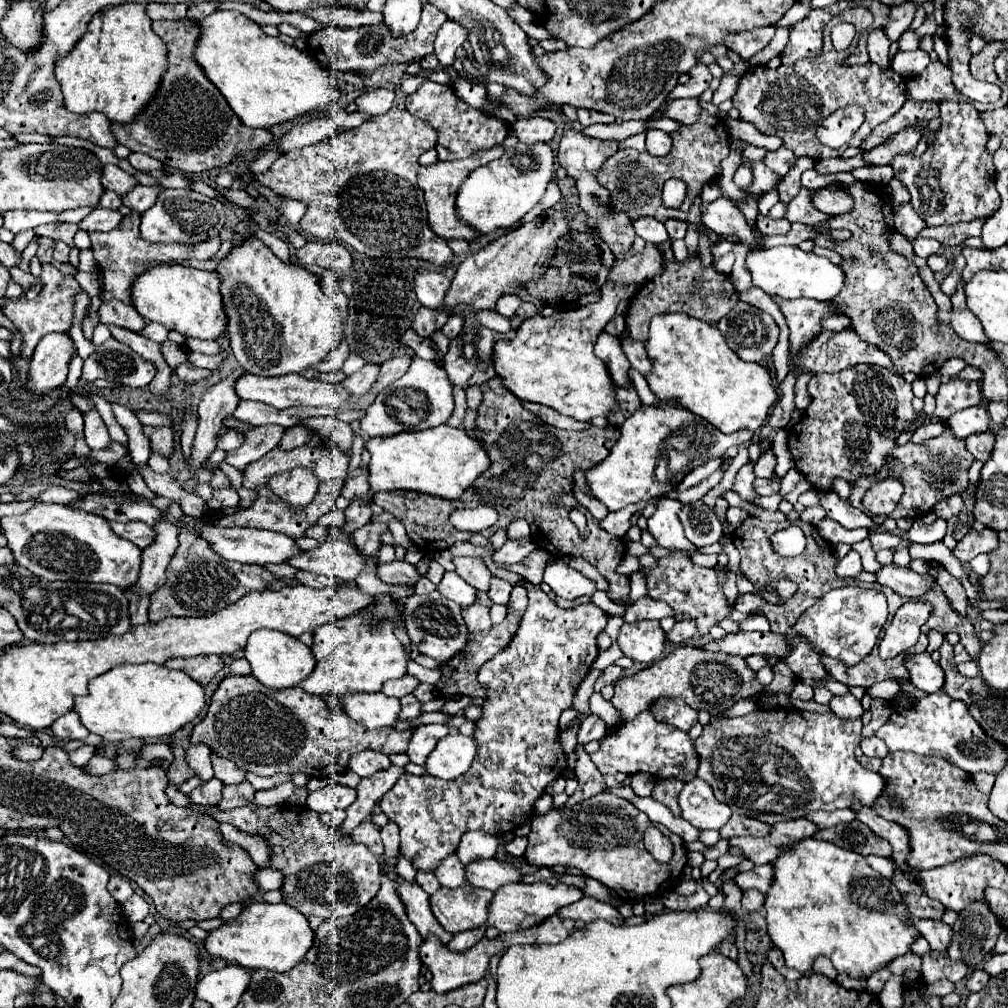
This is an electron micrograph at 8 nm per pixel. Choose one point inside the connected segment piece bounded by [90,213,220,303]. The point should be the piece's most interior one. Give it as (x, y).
(121, 254)

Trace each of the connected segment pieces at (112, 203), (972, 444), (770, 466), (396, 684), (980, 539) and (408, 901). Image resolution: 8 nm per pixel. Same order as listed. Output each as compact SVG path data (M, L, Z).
M106 191L100 199L100 207L106 207L106 209L118 209L120 205L122 205L122 199L112 191Z
M992 431L988 433L976 433L972 437L966 439L966 449L980 461L986 461L992 453L992 447L994 447L994 441L996 441L996 435Z
M768 449L762 453L758 463L754 465L754 473L756 473L756 477L772 477L774 467L776 467L776 455L772 449Z
M404 675L400 679L394 679L394 681L386 681L384 687L382 687L382 693L390 695L390 697L404 697L408 693L414 693L416 685L420 685L420 681L414 677L414 675Z
M984 529L984 531L970 531L964 539L958 541L958 545L952 549L954 557L958 557L962 563L974 559L978 553L988 553L996 549L998 545L998 533L994 529Z
M400 881L400 899L406 905L406 913L410 917L410 921L416 925L416 929L420 931L422 937L428 935L436 935L440 941L448 943L452 939L452 933L448 933L434 917L432 909L430 909L430 895L424 893L424 889L420 889L420 885L416 883L408 883L408 881Z

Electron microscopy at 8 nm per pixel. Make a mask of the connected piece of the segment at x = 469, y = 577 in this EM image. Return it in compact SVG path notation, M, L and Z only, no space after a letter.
M454 557L454 565L456 565L456 573L460 577L464 577L464 581L468 581L478 591L488 591L492 573L488 571L484 559L480 559L480 557Z

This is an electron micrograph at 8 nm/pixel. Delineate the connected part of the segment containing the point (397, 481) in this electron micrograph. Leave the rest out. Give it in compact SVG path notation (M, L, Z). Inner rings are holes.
M450 425L404 431L392 437L372 437L366 447L370 451L370 489L374 493L408 489L458 501L466 489L472 489L476 477L492 465L480 441L470 437L464 429L454 429Z

